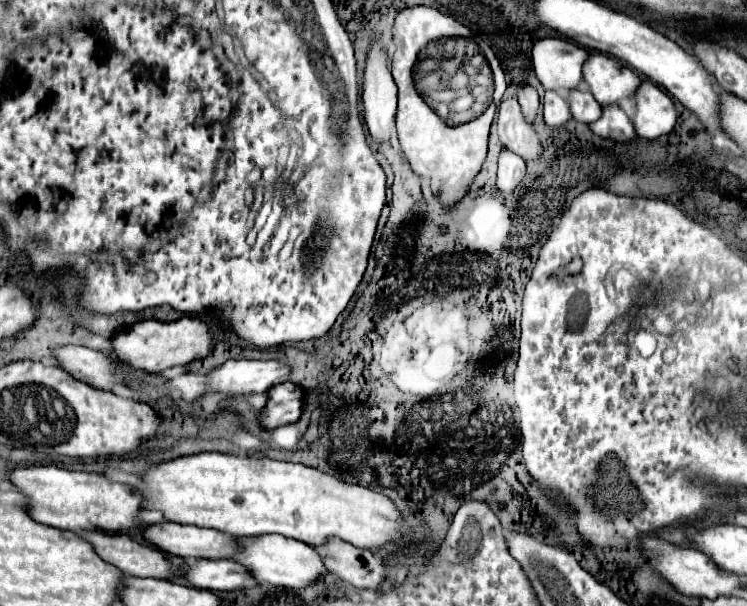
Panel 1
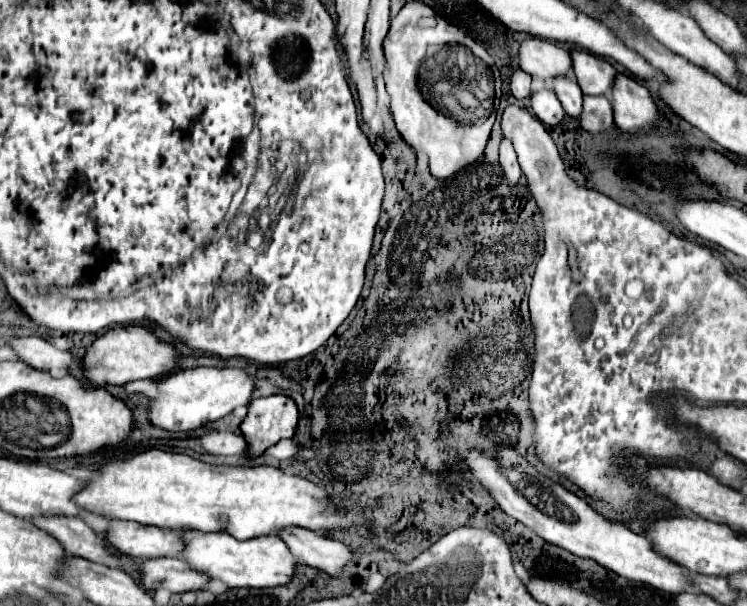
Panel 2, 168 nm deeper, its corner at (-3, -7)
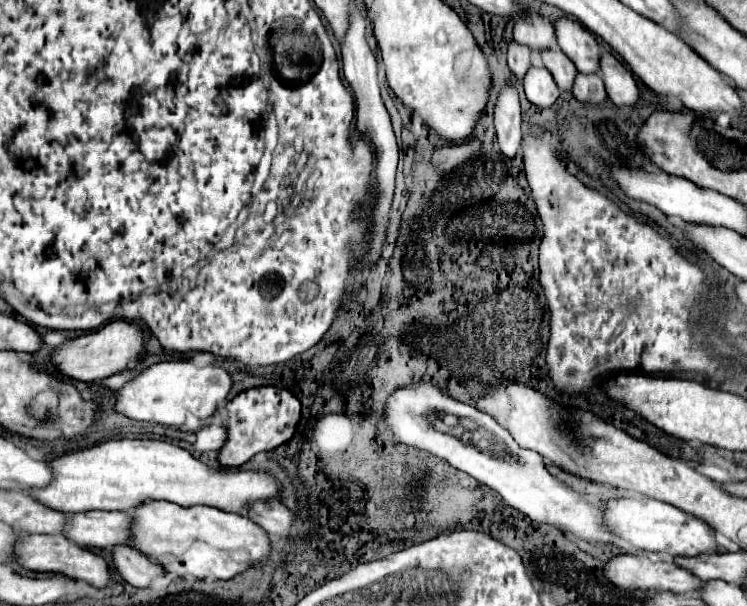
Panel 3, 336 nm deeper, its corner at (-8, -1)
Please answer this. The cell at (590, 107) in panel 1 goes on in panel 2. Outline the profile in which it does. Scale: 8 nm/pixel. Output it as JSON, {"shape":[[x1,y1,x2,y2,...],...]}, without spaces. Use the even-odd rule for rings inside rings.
{"shape":[[554,77,554,93,558,95,564,111,570,117,580,117,582,113,582,91,574,77]]}

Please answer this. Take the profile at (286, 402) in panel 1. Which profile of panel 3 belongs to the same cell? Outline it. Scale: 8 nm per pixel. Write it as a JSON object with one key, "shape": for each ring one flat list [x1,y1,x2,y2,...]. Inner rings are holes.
{"shape":[[255,387,239,393,235,399,227,403,229,411,229,439,219,453,219,463,223,467,241,467,253,455,261,451,271,451,283,443,287,443,297,429,301,419,301,403,299,399,281,387]]}

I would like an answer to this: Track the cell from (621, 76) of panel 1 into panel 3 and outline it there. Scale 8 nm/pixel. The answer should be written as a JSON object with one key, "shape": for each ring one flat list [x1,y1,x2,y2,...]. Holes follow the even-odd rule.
{"shape":[[563,17,555,21,555,33,561,51,573,59,579,73,599,73,601,47,591,31,583,29,577,21]]}

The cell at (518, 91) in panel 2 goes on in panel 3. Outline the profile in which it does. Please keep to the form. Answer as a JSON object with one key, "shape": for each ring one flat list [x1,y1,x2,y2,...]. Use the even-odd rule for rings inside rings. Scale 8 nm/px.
{"shape":[[511,43,509,51,507,51,507,61,509,61,509,69,513,71,513,75,521,81,523,75,529,71,531,67,531,59,529,59,531,51,519,43]]}

